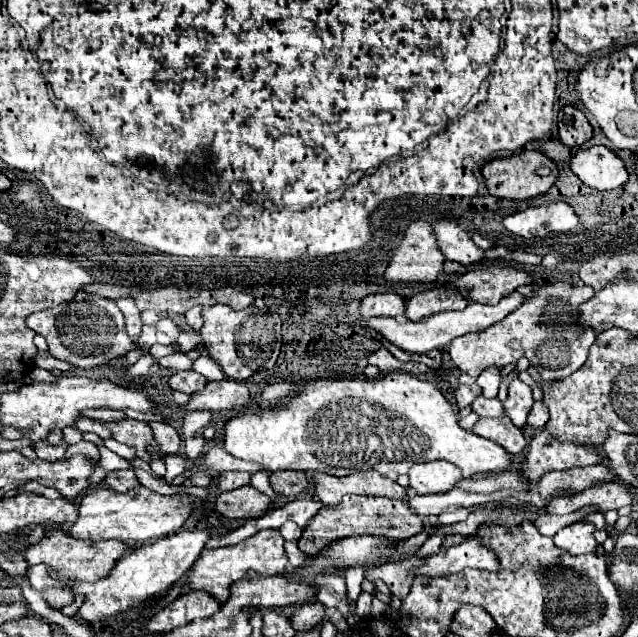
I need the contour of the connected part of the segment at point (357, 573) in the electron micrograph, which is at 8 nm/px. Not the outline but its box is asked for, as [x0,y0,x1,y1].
[344,567,364,609]

